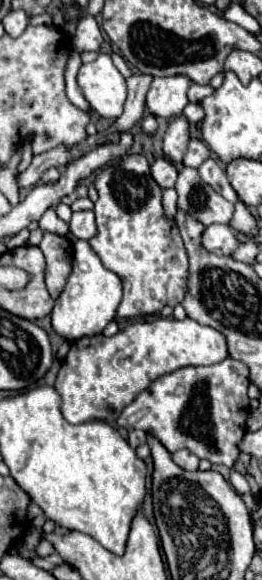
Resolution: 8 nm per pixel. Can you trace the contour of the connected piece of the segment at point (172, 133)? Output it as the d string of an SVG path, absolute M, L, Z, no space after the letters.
M177 117L169 123L163 137L163 153L175 165L181 165L189 143L189 123L185 117Z

